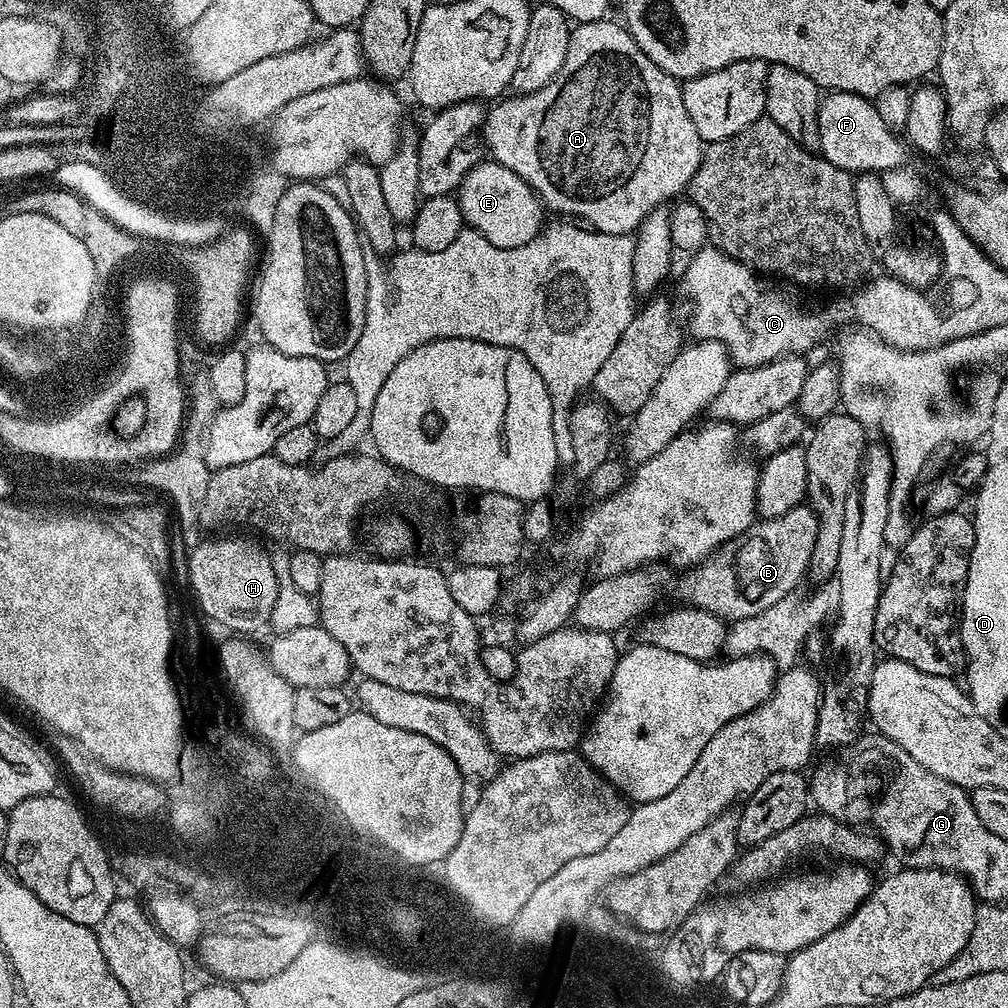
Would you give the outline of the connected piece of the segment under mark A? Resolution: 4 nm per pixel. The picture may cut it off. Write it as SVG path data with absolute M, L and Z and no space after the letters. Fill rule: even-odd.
M612 18L576 24L572 28L570 46L566 50L566 62L562 62L562 70L558 70L558 74L554 74L554 78L550 82L546 82L546 86L542 86L537 92L512 94L493 103L487 109L484 117L482 140L486 148L486 143L488 143L488 148L492 151L489 152L491 159L495 160L497 164L506 166L506 170L514 170L514 174L518 174L518 178L522 178L532 187L545 209L552 211L553 208L556 212L565 212L568 215L565 217L579 218L591 225L595 231L605 232L611 236L626 236L635 233L642 221L655 208L679 197L687 189L688 183L692 181L702 155L702 141L698 130L694 130L694 122L690 122L690 114L686 114L686 102L682 102L682 88L676 77L666 74L658 66L654 66L654 62L650 62L650 58L646 58L644 51L636 45L627 27L620 22L615 24Z

